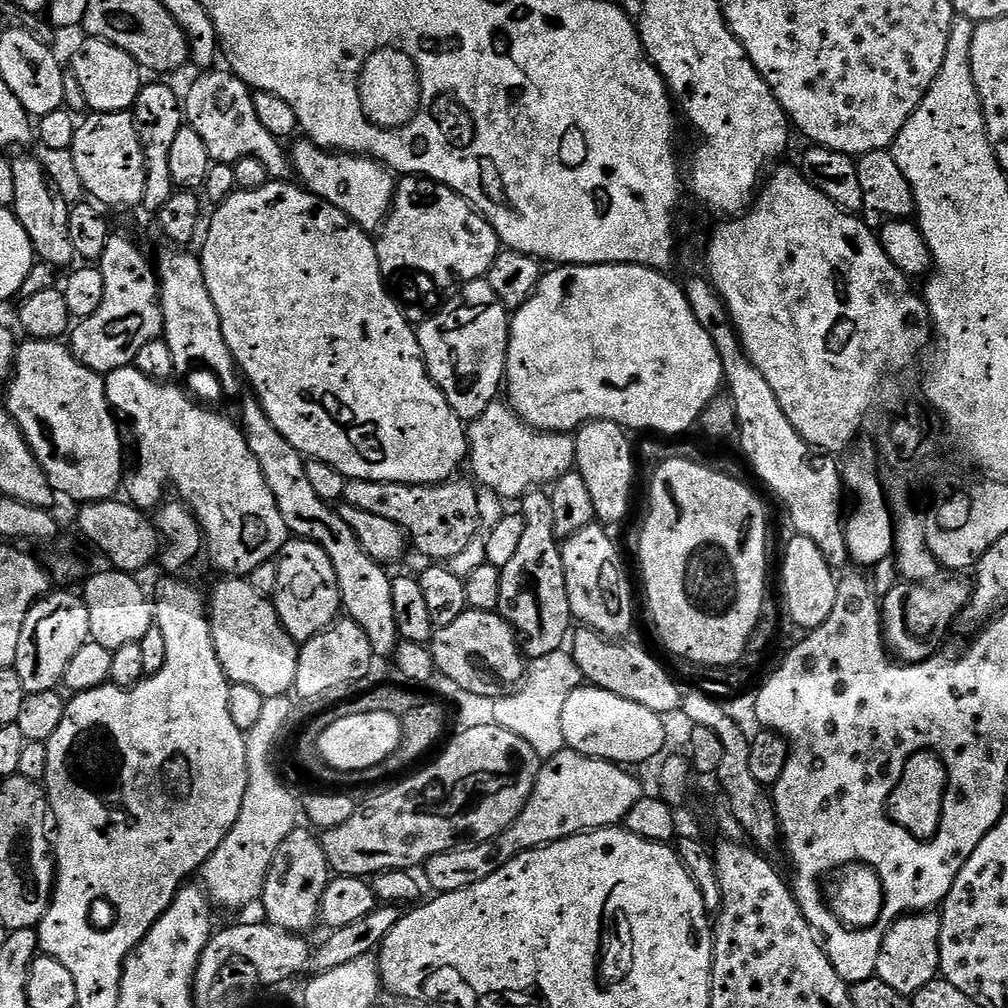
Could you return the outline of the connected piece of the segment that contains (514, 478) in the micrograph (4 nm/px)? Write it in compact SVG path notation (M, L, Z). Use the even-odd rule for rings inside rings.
M497 398L490 406L486 406L486 410L478 414L478 418L467 421L466 431L468 434L467 463L470 468L472 464L473 474L471 475L475 483L481 489L489 488L494 495L501 496L504 500L519 501L527 492L555 484L558 478L562 478L576 467L575 435L563 432L542 432L530 428L516 415L512 405L500 398Z

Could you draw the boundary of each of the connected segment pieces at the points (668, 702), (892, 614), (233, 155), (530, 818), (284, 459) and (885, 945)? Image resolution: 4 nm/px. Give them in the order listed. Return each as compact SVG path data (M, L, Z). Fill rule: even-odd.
M581 627L579 631L570 640L572 660L591 687L610 690L610 694L618 694L618 698L626 698L626 702L638 702L638 706L646 706L646 710L661 714L681 707L682 691L680 692L679 686L668 677L667 670L646 649L601 636L592 628Z
M952 578L939 589L924 582L899 582L881 599L881 623L889 651L901 662L920 664L937 655L944 636L972 597L973 583Z
M231 70L216 71L201 71L200 77L189 86L188 93L183 93L182 107L187 127L200 135L213 162L234 165L247 156L258 158L273 181L287 181L293 175L289 149L276 140L262 122L258 122L253 89Z
M571 750L547 757L540 765L534 790L522 814L518 814L518 818L496 837L494 843L456 848L429 858L426 871L428 884L433 888L431 891L436 894L457 892L466 886L474 886L474 882L482 882L482 878L496 872L502 861L512 860L518 854L579 836L582 832L619 825L627 821L630 810L642 799L640 789L640 780L627 767L611 764L608 760L583 756Z
M249 398L241 406L238 423L250 446L250 454L254 454L254 458L258 458L258 466L262 466L266 486L270 486L270 494L274 494L274 502L278 502L278 514L282 514L282 522L286 522L289 533L293 537L309 540L322 546L322 550L326 550L326 554L330 554L330 558L334 562L334 572L338 574L340 602L347 619L357 623L365 631L366 638L369 639L372 647L373 657L391 657L401 643L401 638L398 634L398 622L394 622L393 577L388 576L389 569L385 565L379 564L370 554L366 554L362 542L358 542L358 538L354 538L354 530L350 530L350 526L346 526L346 522L342 522L339 511L322 498L318 498L317 492L306 475L306 458L297 448L290 446L290 442L286 442L286 438L282 438L282 434L278 434L274 422L270 422L270 418L266 414L266 410L262 410L259 400Z
M929 910L921 912L919 914L909 914L907 916L901 916L899 920L895 920L893 924L888 928L886 938L882 942L882 950L878 954L878 966L876 967L875 979L886 982L886 986L890 986L890 990L899 992L901 996L905 998L911 998L916 995L918 990L922 990L932 980L937 979L940 976L940 918L935 911Z

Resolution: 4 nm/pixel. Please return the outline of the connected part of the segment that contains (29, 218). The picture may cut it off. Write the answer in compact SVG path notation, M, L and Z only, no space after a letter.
M20 156L11 161L11 166L14 174L14 198L10 207L18 222L22 222L22 230L26 230L33 253L55 270L64 267L67 269L77 259L74 242L70 242L70 200L52 185L47 170L34 157Z

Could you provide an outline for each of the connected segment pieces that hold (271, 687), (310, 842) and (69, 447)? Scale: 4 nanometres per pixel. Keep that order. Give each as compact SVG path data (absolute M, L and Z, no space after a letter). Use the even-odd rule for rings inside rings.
M224 578L212 594L210 603L210 619L212 621L212 637L214 650L218 654L218 662L228 675L232 684L254 686L258 694L264 697L274 695L289 695L295 686L298 673L300 648L295 640L286 634L282 622L276 613L275 603L269 597L258 594L254 586L250 586L244 578Z
M297 826L274 851L273 861L264 878L262 897L264 912L268 915L265 916L267 923L297 934L308 934L318 924L322 894L326 894L330 879L328 859L320 844L320 836L311 827L308 828Z
M28 338L19 345L16 364L6 385L8 393L2 400L3 407L8 409L12 421L19 426L55 492L61 497L69 496L72 500L92 504L95 500L111 500L119 493L116 492L119 488L121 491L126 480L124 448L120 445L117 417L109 405L101 373L85 366L67 343Z

